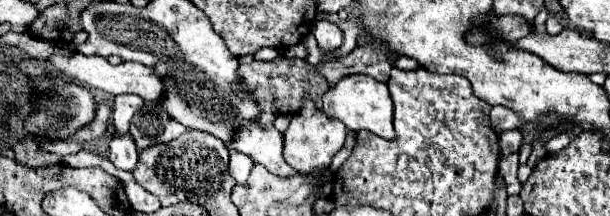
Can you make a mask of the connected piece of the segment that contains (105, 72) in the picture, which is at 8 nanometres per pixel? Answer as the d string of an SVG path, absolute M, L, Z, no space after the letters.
M74 53L70 57L54 55L54 57L50 57L50 63L66 79L72 79L72 81L76 81L80 85L86 85L86 87L102 89L102 91L106 91L110 95L134 93L134 95L142 97L144 101L152 101L152 103L160 103L164 99L164 83L162 83L162 77L156 73L154 67L146 67L142 63L126 61L126 63L120 63L120 65L114 67L104 57L86 57L82 53Z

